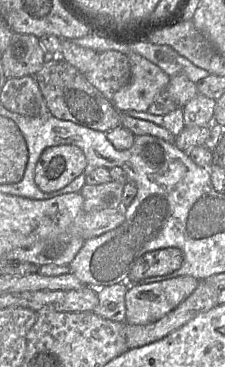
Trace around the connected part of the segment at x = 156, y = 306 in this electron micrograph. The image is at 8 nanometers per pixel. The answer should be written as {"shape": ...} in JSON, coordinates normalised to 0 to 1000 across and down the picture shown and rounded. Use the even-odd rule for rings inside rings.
{"shape":[[[804,752],[707,768],[578,774],[556,801],[556,877],[649,886],[716,869],[844,807],[884,768],[853,752]]]}

